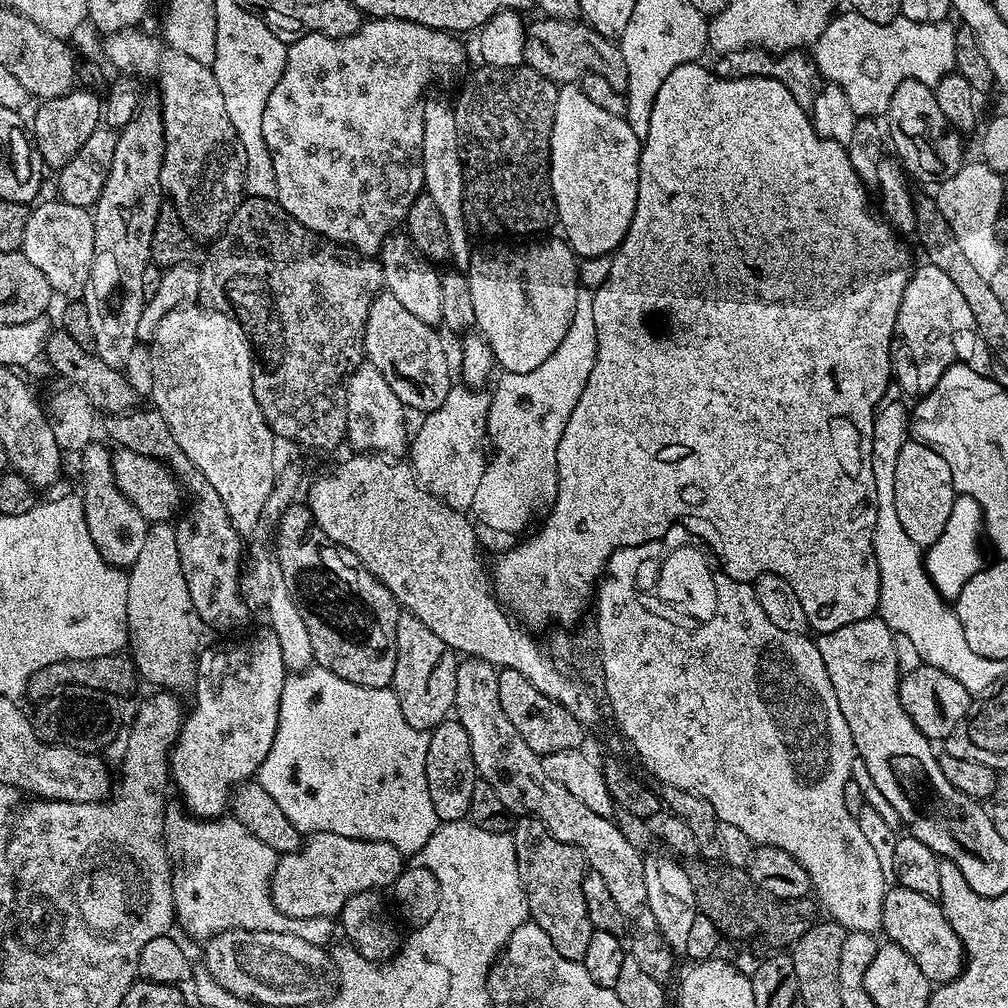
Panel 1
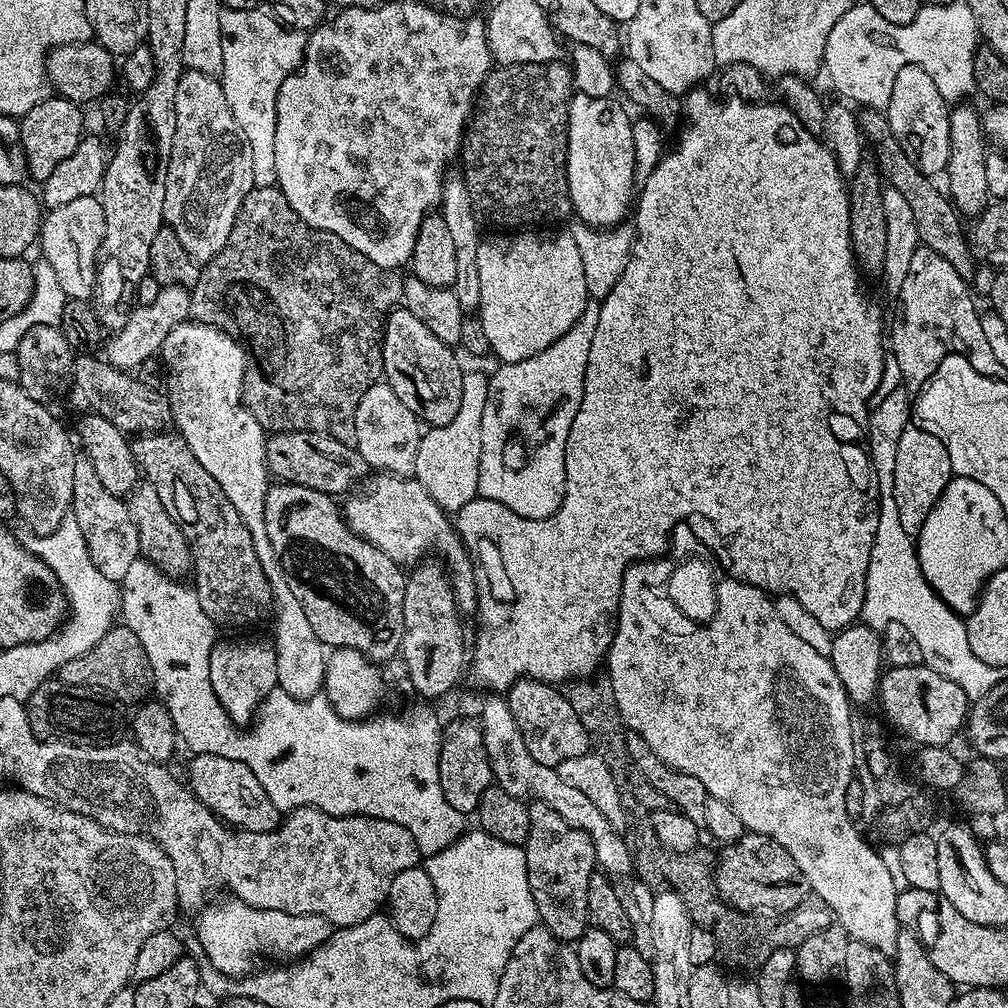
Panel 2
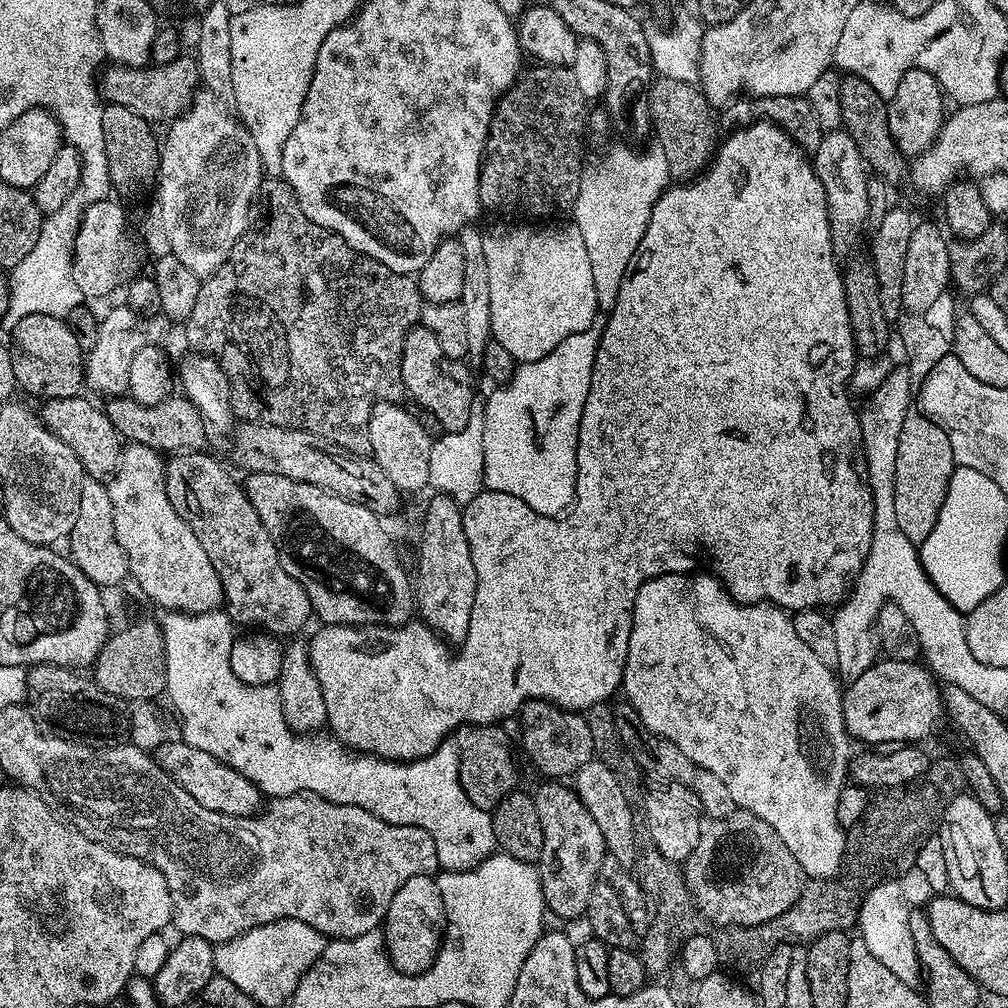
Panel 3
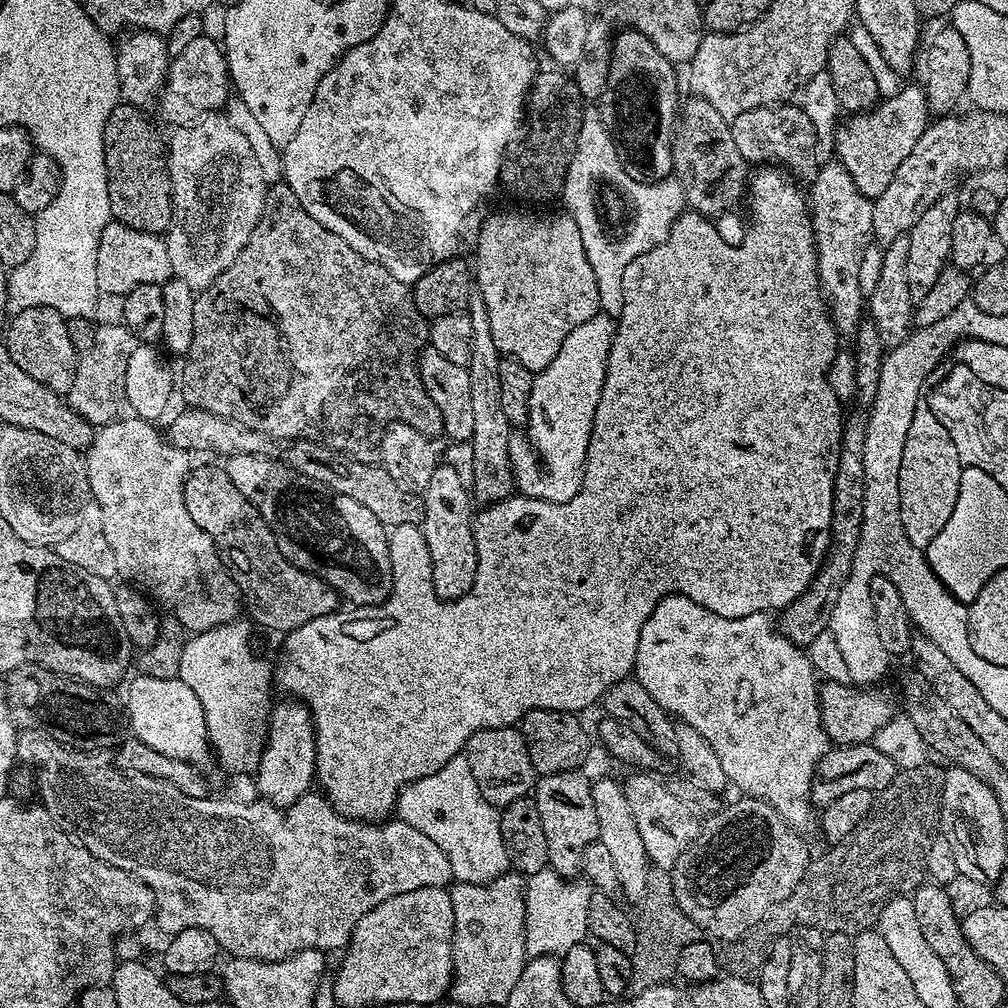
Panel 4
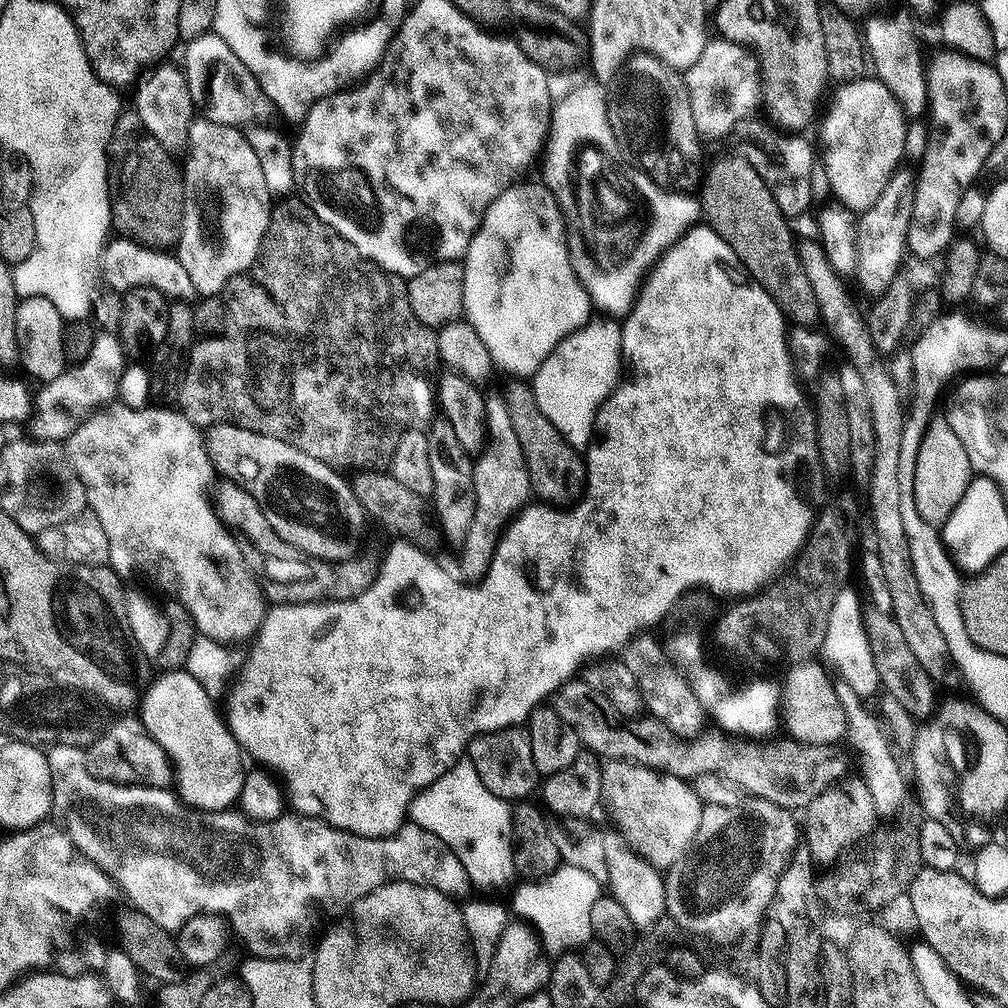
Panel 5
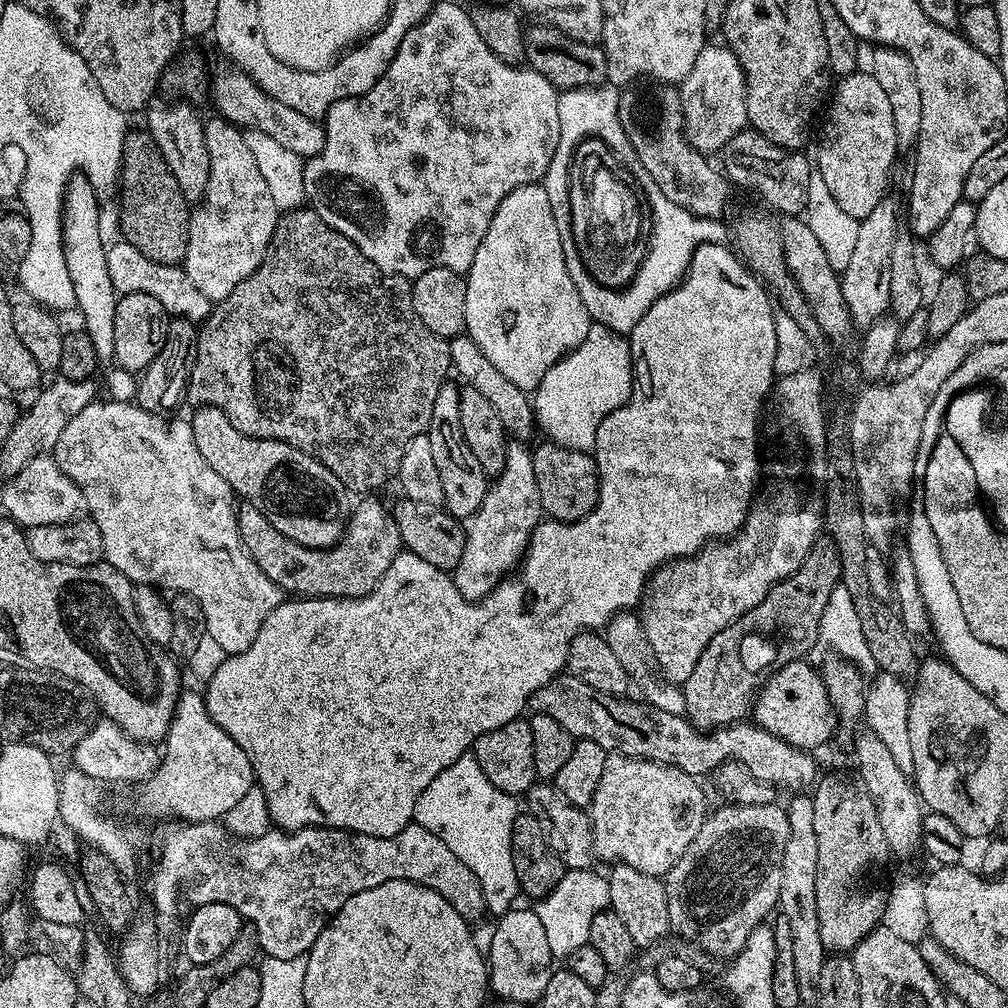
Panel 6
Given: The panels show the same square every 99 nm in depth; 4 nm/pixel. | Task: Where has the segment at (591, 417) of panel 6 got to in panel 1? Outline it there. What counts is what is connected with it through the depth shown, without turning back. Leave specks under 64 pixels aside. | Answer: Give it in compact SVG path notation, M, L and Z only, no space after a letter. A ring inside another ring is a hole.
M586 287L577 292L570 330L566 330L566 338L558 342L558 350L542 366L530 370L530 374L504 372L496 389L491 389L490 459L484 465L482 486L474 494L470 512L477 521L480 519L496 532L520 532L536 515L547 513L556 503L556 469L566 440L566 422L570 422L570 414L574 414L574 406L578 406L578 398L586 390L598 350L592 294L593 289Z

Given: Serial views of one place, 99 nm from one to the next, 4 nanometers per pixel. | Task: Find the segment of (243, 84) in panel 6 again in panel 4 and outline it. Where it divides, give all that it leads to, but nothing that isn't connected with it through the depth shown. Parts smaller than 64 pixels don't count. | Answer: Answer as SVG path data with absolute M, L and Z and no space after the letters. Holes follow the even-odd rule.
M205 34L187 44L182 54L171 57L164 87L159 90L158 103L164 120L171 126L187 126L209 114L216 114L225 107L230 97L228 58L224 49Z

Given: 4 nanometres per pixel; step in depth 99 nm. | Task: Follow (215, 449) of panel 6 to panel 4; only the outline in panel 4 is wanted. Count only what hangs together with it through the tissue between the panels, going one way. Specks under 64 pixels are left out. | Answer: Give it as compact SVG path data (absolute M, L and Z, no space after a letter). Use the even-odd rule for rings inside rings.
M234 454L223 461L222 467L230 482L262 514L284 557L294 566L322 577L349 605L380 604L388 599L392 592L392 567L385 524L378 522L362 502L354 502L354 498L346 498L346 494L338 494L314 478L306 478L306 474L300 474L279 458L271 460L264 455Z

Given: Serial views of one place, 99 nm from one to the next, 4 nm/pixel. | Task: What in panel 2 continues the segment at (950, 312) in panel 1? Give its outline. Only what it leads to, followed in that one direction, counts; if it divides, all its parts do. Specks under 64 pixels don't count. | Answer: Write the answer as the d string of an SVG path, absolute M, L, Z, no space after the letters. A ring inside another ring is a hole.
M923 246L914 250L910 274L906 274L906 282L902 282L898 297L900 309L888 332L891 353L893 350L903 385L910 394L919 393L922 388L914 376L912 360L932 360L932 364L940 366L944 359L956 355L966 357L975 371L986 376L1007 373L986 338L980 321L981 313L976 310L972 296L974 292L969 281L962 279L942 254L934 254L934 250ZM916 344L928 344L928 348L916 348Z

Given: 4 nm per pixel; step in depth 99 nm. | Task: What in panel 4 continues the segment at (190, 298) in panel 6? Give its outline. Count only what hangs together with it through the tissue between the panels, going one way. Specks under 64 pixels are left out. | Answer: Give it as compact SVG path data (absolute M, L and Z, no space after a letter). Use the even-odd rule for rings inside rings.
M117 222L102 230L96 254L96 287L108 296L122 298L138 284L159 284L172 276L168 245L159 235L139 232Z

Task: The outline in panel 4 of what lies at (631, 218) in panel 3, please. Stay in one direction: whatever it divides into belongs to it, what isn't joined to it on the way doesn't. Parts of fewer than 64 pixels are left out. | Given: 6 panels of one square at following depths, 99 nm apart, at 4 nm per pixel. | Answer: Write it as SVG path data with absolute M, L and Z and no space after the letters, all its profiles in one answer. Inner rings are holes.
M594 108L587 109L579 128L578 142L576 143L570 166L567 168L563 190L560 195L561 202L564 202L564 204L562 204L564 211L577 223L578 232L582 239L582 248L586 250L586 258L589 259L590 268L593 270L594 278L598 282L598 294L600 295L601 301L603 301L602 310L607 316L613 318L619 317L620 315L620 299L624 293L622 290L622 274L625 272L626 266L637 256L648 253L655 245L660 245L661 242L669 236L674 221L676 221L679 216L683 215L686 208L684 191L675 177L667 176L663 178L663 180L655 181L636 180L634 177L630 176L629 172L624 168L617 149L619 150L619 147L611 135L609 127L602 123L599 111ZM600 182L606 182L608 184L605 185L620 192L621 195L624 196L625 201L629 204L629 207L631 209L632 207L634 208L633 214L632 211L630 214L630 220L632 216L632 222L629 224L626 232L622 233L620 236L608 234L606 232L608 231L607 227L601 220L596 203L598 198L598 187L596 188L596 185Z

